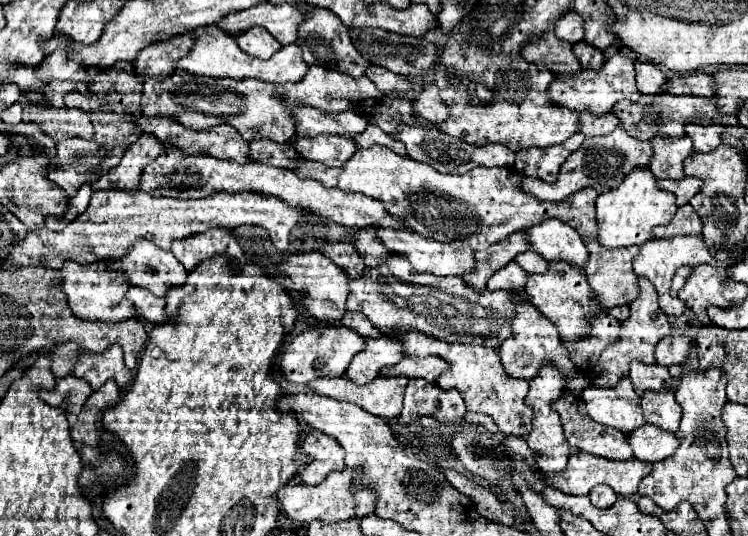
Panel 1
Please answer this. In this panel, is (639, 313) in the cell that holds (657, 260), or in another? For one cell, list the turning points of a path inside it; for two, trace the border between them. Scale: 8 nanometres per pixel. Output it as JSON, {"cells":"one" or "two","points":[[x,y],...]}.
{"cells":"two","points":[[639,278],[646,278],[648,279],[648,281],[650,281],[650,283],[652,283],[652,285],[654,285],[659,297],[660,309],[668,317]]}

